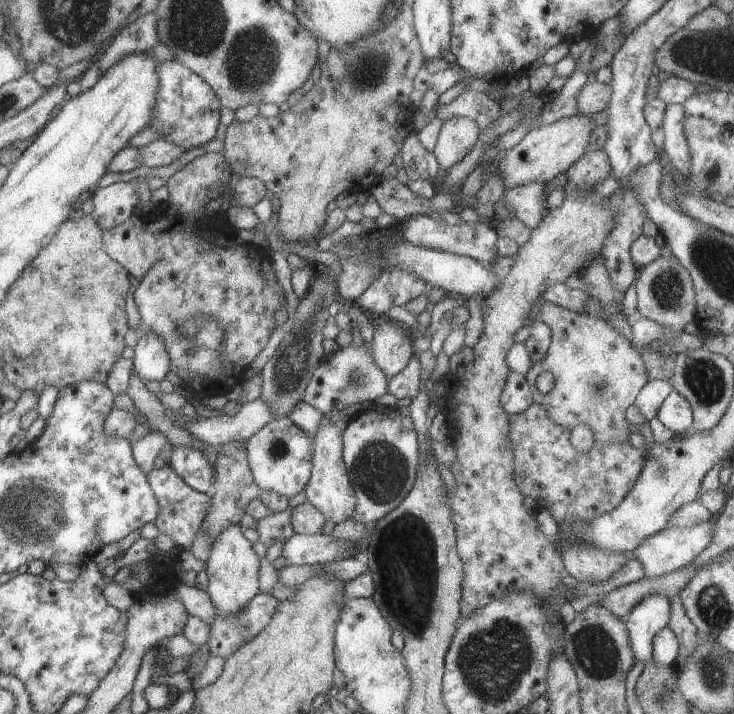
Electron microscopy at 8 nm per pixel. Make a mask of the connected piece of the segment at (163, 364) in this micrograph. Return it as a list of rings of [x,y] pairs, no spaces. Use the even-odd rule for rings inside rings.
[[[155,332],[140,333],[135,344],[132,360],[133,372],[142,382],[160,382],[165,378],[169,368],[167,350],[161,338]]]

